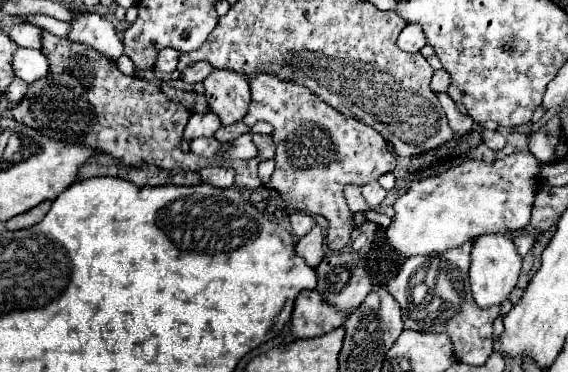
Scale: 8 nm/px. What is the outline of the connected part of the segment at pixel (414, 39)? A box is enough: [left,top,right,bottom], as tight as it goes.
[398,24,426,52]

